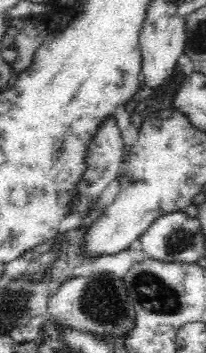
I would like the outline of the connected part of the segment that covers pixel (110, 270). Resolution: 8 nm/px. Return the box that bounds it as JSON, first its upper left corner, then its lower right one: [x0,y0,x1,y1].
[73,250,146,278]

